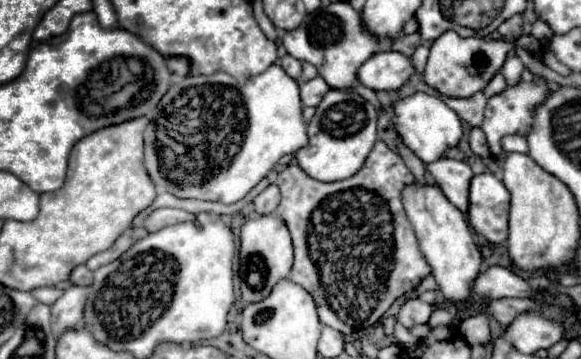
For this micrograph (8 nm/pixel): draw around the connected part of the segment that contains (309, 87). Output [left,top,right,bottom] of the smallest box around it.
[301,77,329,107]

